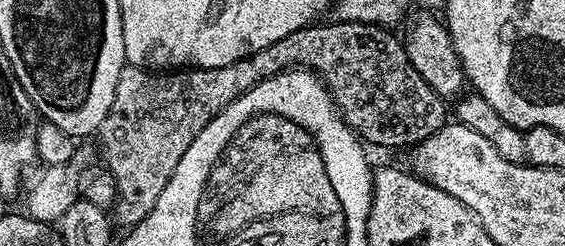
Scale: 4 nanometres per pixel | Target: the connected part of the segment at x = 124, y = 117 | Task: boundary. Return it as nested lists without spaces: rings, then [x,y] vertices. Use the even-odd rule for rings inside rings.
[[[328,20],[325,23],[325,26],[313,24],[298,32],[290,32],[290,36],[274,40],[270,48],[262,48],[222,68],[180,68],[175,72],[153,72],[143,66],[125,64],[118,76],[118,88],[114,88],[114,104],[110,104],[110,112],[106,112],[106,120],[102,120],[98,131],[100,154],[108,165],[105,166],[106,173],[116,185],[115,225],[134,227],[152,211],[154,204],[158,204],[158,196],[162,196],[162,188],[166,188],[170,176],[174,176],[174,168],[178,168],[182,152],[194,144],[194,136],[198,136],[198,132],[202,132],[202,128],[206,128],[206,124],[210,124],[210,120],[214,120],[214,116],[218,116],[226,104],[241,98],[247,90],[254,88],[254,84],[295,66],[307,68],[320,78],[332,95],[344,123],[365,143],[411,148],[434,136],[434,132],[446,125],[450,110],[444,107],[447,106],[445,99],[438,97],[434,88],[430,88],[430,84],[418,76],[408,62],[403,41],[397,35],[395,38],[391,29],[360,22]]]

